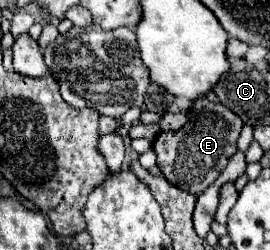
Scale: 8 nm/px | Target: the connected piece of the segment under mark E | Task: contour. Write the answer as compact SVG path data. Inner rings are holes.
M210 98L196 100L188 116L192 120L174 132L160 132L152 144L156 152L156 164L164 178L184 192L200 196L226 168L232 154L238 150L236 140L242 130L242 120L224 104L214 104Z

